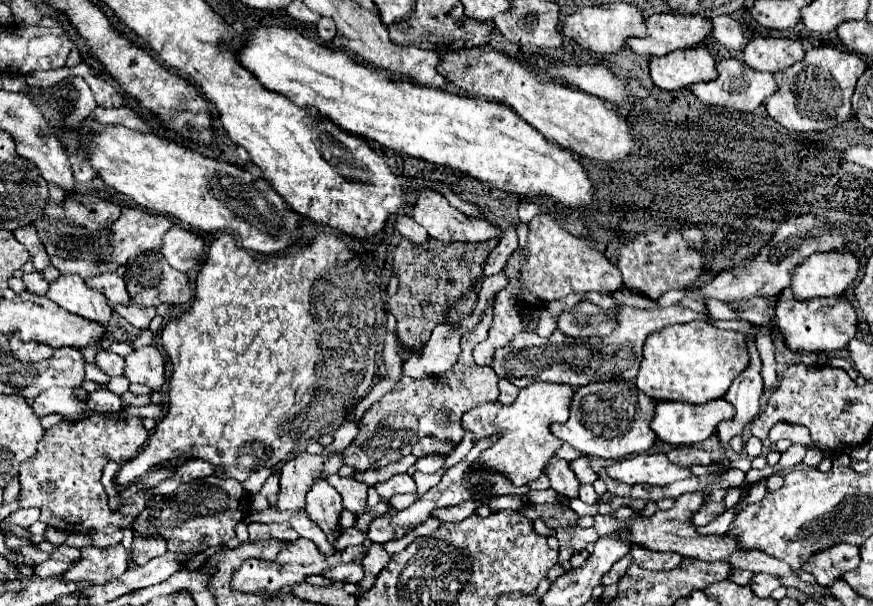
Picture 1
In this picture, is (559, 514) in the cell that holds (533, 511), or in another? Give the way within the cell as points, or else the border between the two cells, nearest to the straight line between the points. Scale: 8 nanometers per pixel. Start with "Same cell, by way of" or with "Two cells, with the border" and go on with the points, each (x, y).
Same cell, by way of (544, 510)

